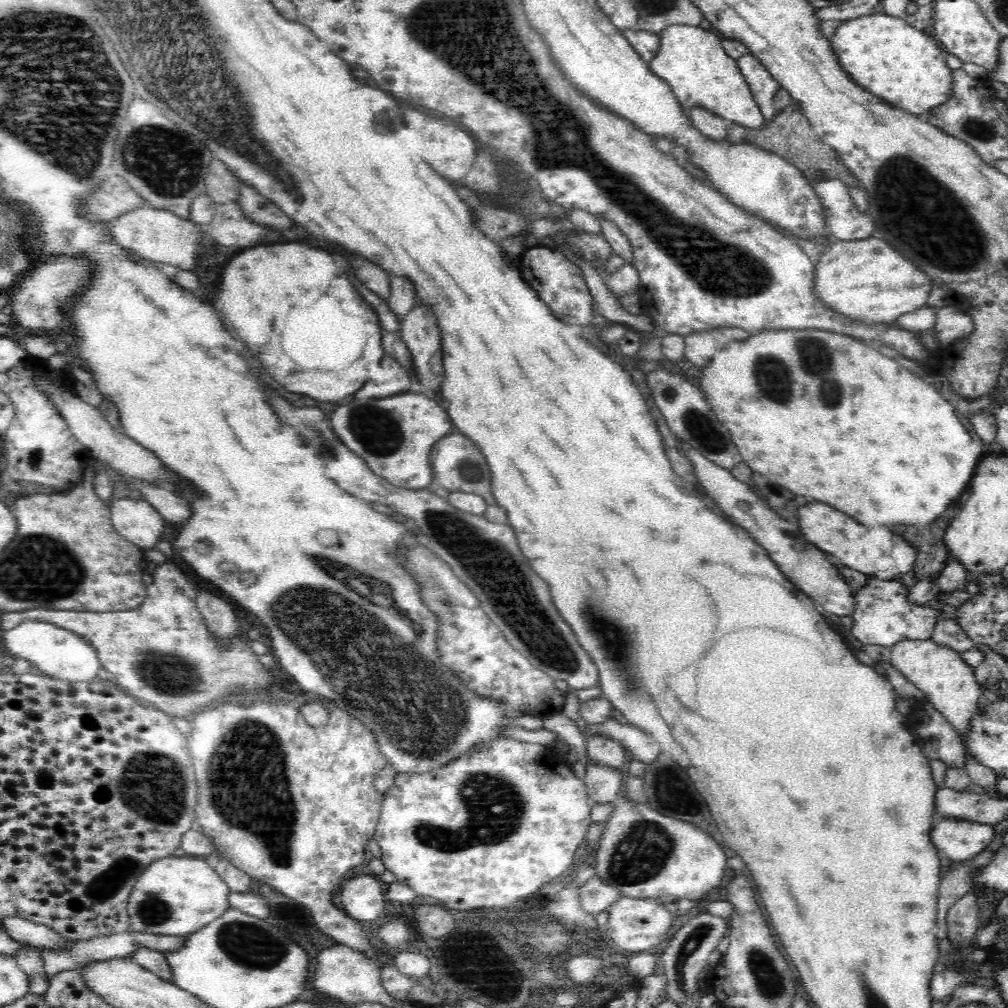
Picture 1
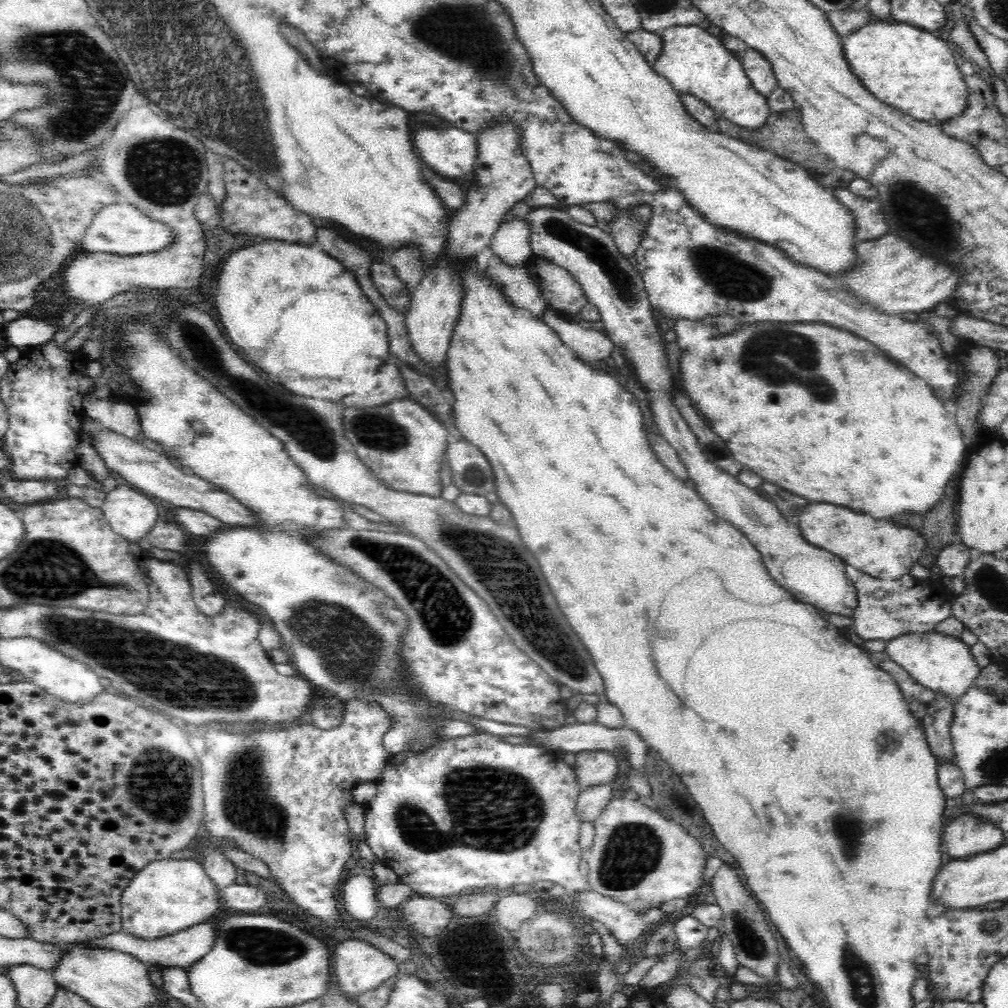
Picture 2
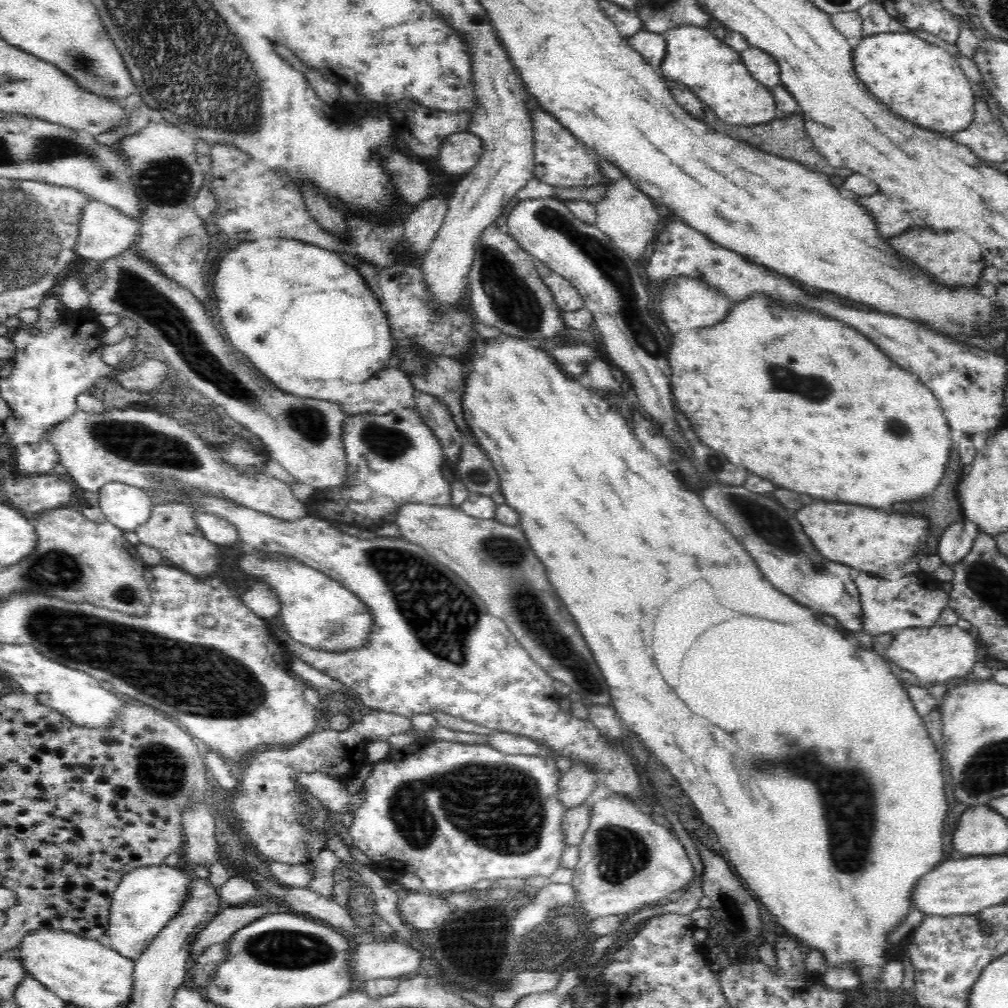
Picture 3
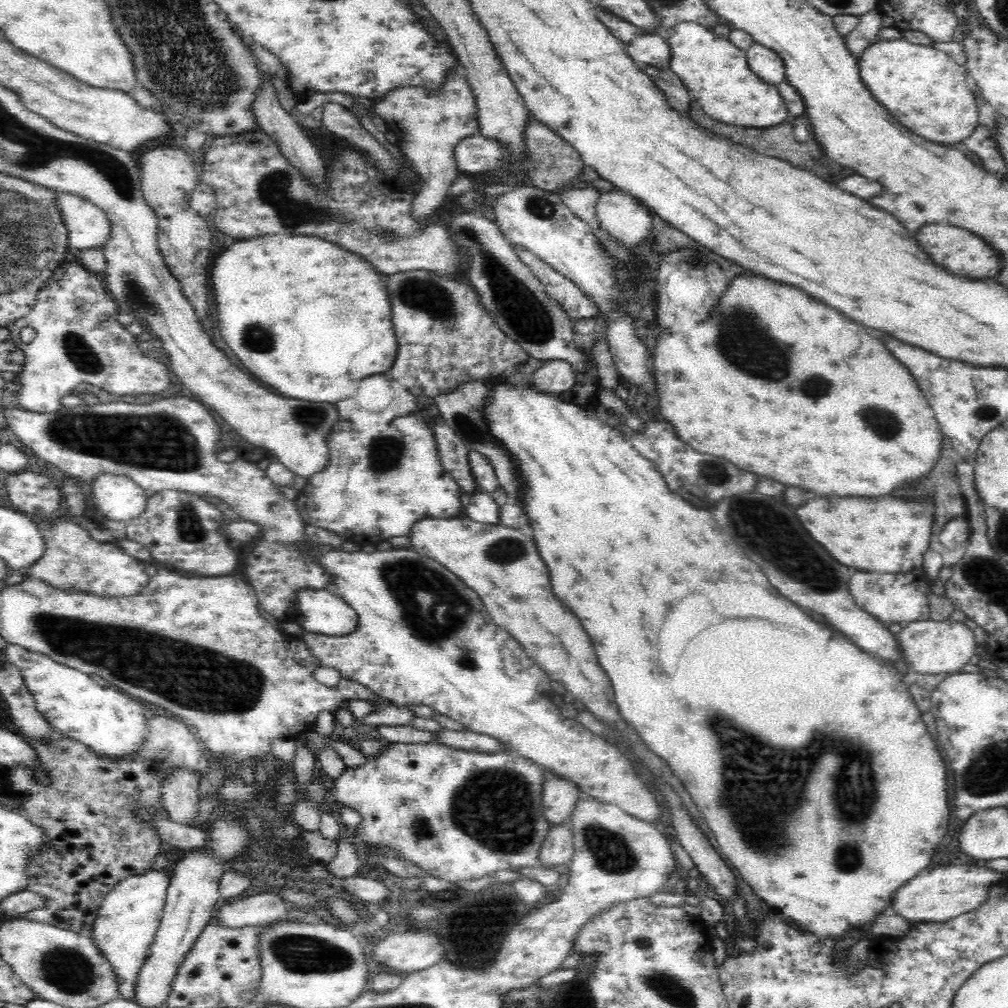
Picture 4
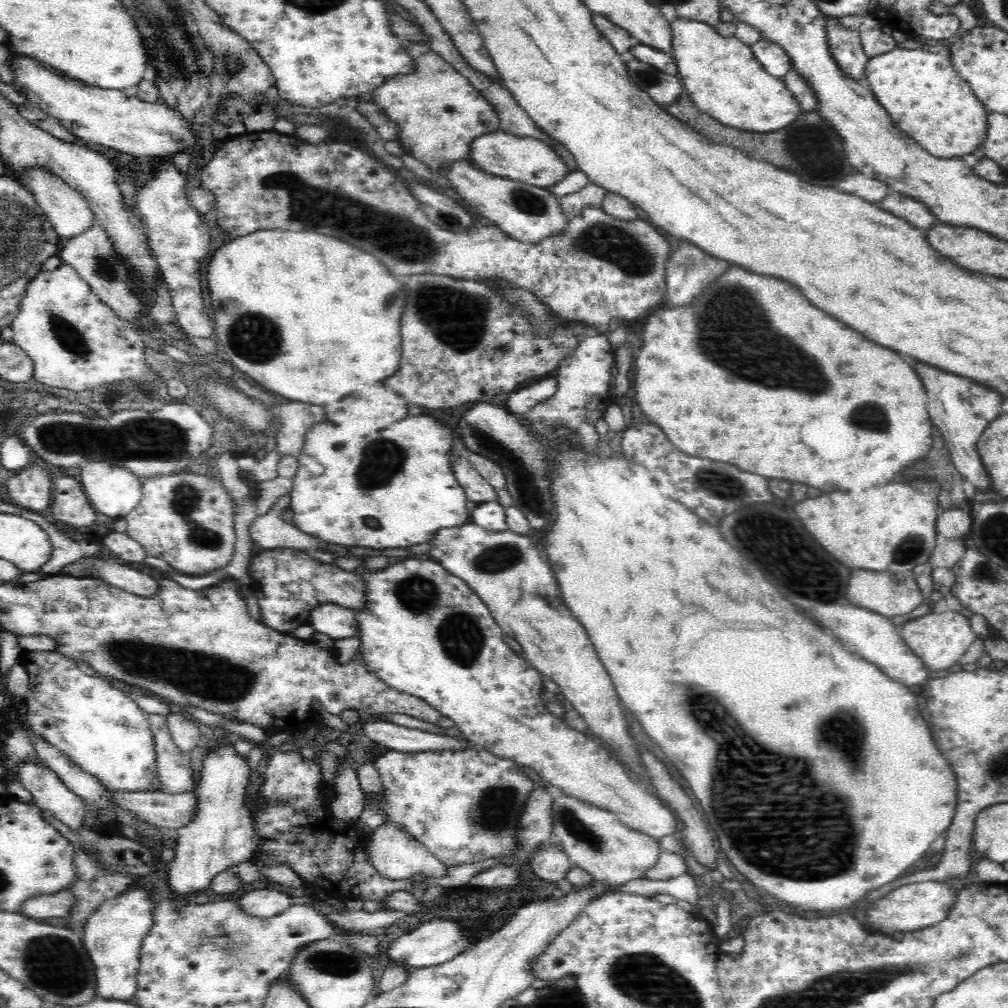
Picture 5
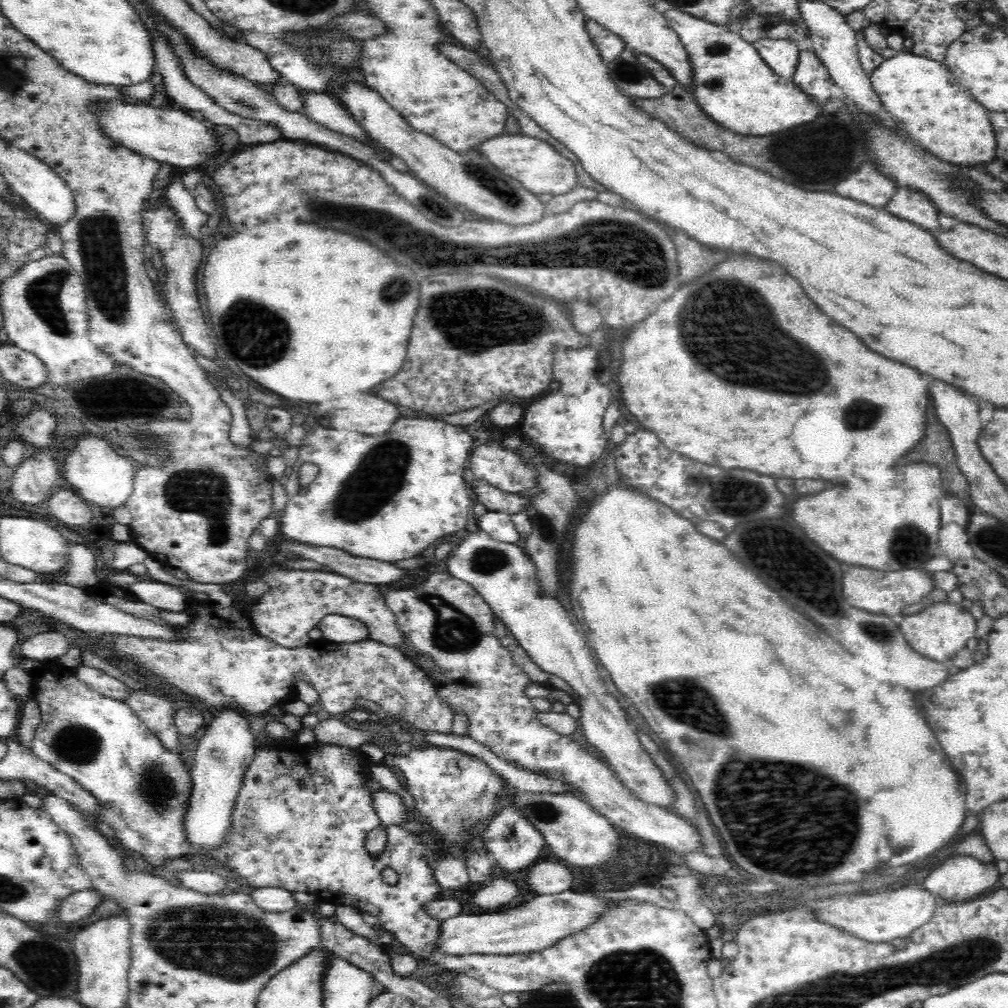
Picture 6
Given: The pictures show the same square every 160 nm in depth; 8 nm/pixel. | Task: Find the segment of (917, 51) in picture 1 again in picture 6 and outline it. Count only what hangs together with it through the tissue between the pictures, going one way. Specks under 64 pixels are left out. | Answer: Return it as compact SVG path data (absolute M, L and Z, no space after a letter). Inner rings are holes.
M899 51L896 56L884 59L868 75L883 108L892 114L898 128L936 159L960 165L963 169L997 160L997 140L990 110L956 82L944 62L911 51Z

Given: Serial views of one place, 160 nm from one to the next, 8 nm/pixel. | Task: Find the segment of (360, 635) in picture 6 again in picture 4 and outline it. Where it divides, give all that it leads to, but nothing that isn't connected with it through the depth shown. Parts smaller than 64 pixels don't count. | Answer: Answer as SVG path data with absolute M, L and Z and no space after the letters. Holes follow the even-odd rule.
M301 588L295 592L298 619L303 633L322 634L325 637L347 637L357 628L354 607L332 594L329 588Z

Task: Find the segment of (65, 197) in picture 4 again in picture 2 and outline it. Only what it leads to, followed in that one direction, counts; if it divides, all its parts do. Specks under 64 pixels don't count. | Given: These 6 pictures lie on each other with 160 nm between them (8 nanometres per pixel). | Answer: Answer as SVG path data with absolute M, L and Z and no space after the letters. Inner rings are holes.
M121 201L104 207L89 224L88 230L81 240L82 251L134 255L158 252L158 250L166 248L168 244L172 244L172 229L168 228L166 223L157 223L156 220L144 216L134 205Z

